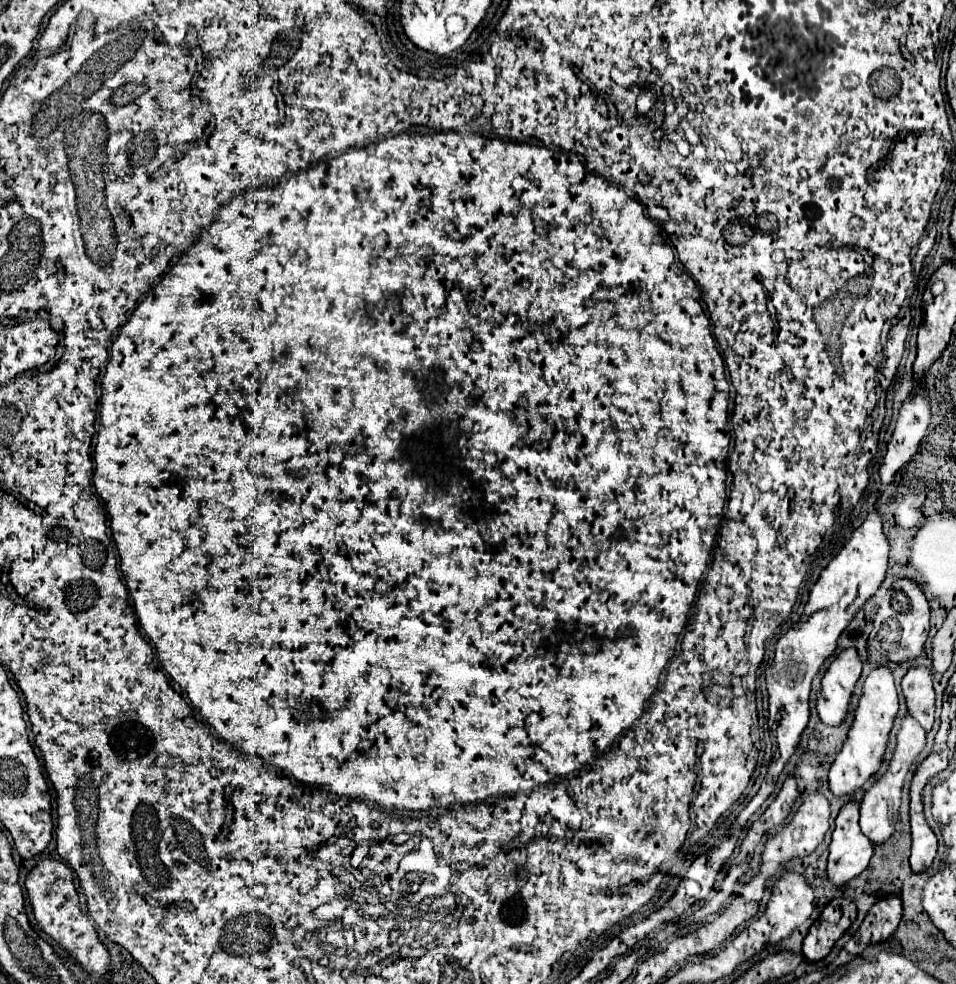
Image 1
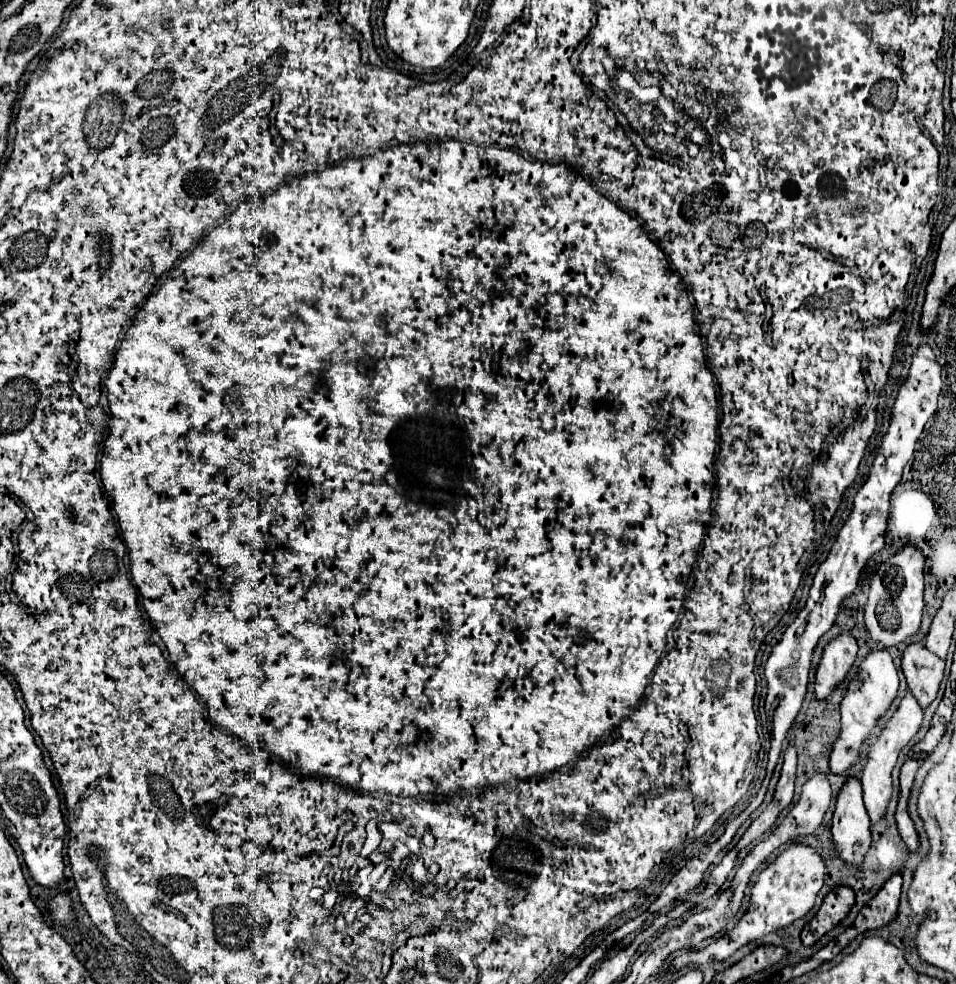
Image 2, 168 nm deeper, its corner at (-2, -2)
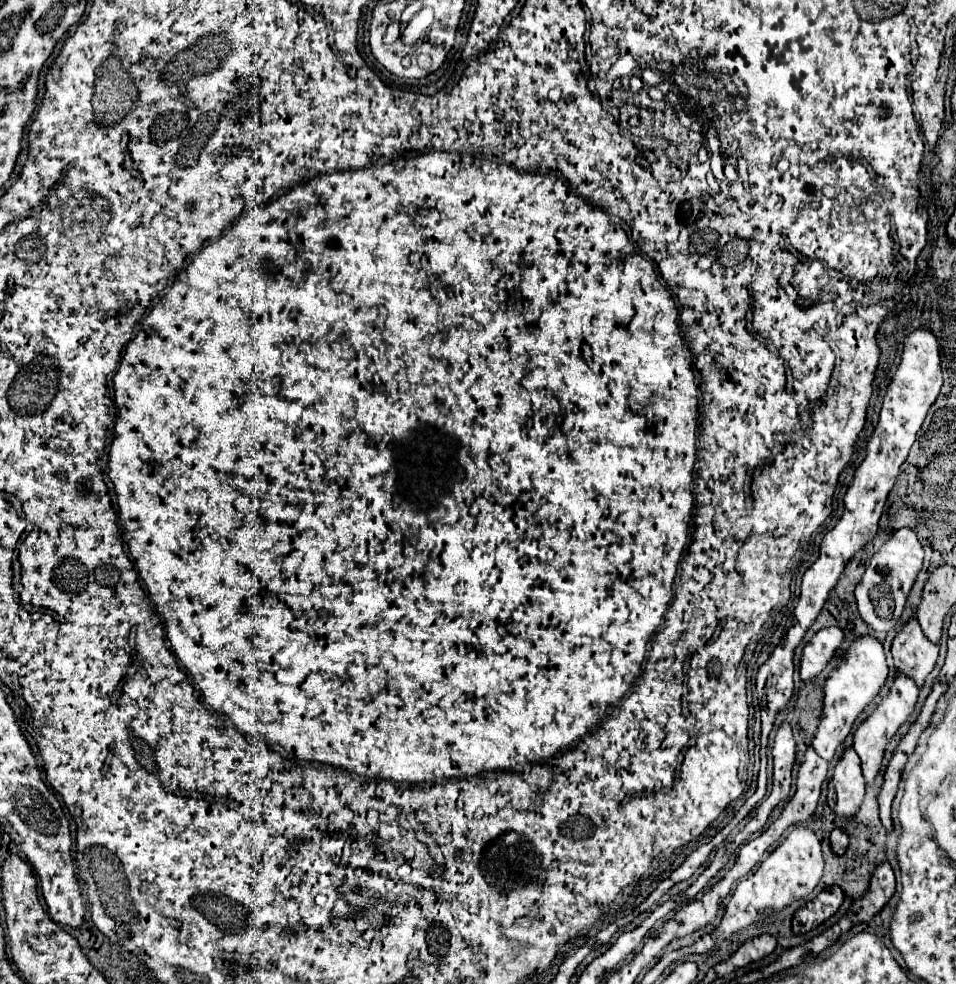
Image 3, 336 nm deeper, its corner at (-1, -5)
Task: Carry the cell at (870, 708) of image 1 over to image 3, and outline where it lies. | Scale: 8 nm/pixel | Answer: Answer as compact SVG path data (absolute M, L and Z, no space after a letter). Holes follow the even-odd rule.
M862 635L846 651L844 661L846 663L838 663L838 669L832 671L826 679L826 685L824 685L824 715L818 723L818 731L816 731L816 737L814 737L814 743L812 743L816 753L826 761L834 759L836 749L842 747L846 737L852 733L852 727L854 727L858 715L878 697L878 693L884 687L886 677L888 677L888 665L886 665L886 655L884 655L882 643L872 635Z

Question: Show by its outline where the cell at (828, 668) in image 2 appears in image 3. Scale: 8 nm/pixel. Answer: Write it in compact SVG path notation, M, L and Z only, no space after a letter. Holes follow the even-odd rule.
M826 627L818 631L804 647L800 661L800 677L804 681L810 681L816 675L820 675L842 643L844 643L844 631L840 627Z

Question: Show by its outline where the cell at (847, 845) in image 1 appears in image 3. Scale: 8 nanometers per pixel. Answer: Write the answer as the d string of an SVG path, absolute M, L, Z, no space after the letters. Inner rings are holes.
M846 749L836 765L834 777L828 785L828 807L838 817L856 817L866 795L860 759L854 749Z

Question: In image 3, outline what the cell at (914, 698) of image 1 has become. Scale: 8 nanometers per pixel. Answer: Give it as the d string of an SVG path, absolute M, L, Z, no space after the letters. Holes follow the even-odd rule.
M912 619L892 641L894 665L900 673L914 679L918 687L924 685L938 661L938 645L930 643L920 629L920 623Z

